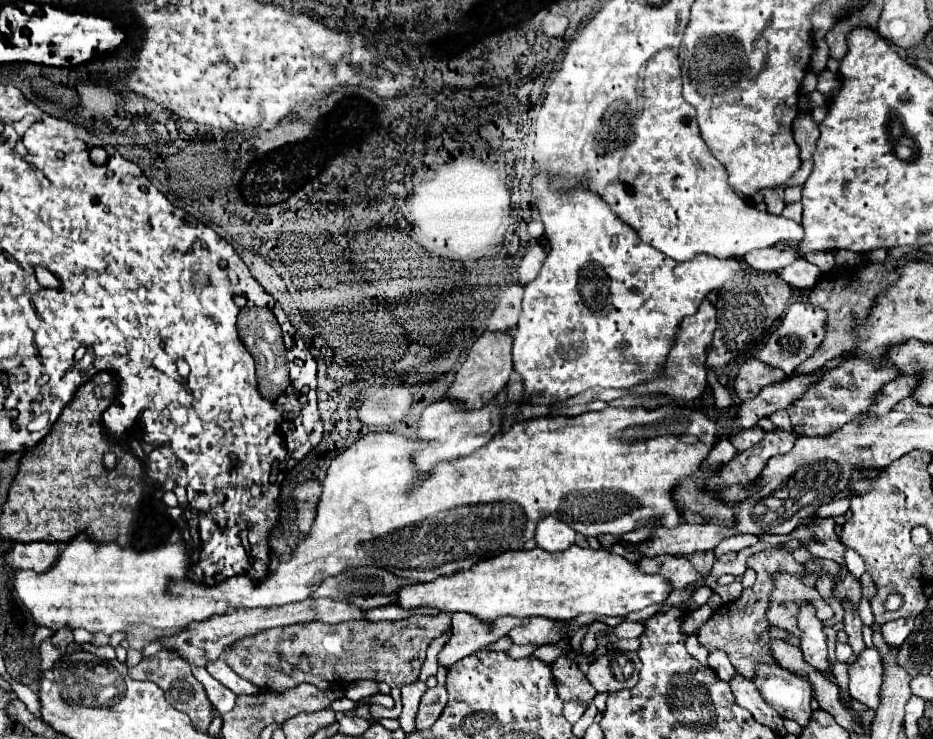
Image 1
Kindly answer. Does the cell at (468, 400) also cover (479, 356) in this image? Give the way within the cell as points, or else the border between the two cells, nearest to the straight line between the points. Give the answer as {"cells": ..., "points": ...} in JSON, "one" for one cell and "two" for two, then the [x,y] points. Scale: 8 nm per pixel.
{"cells":"one","points":[[475,379]]}

